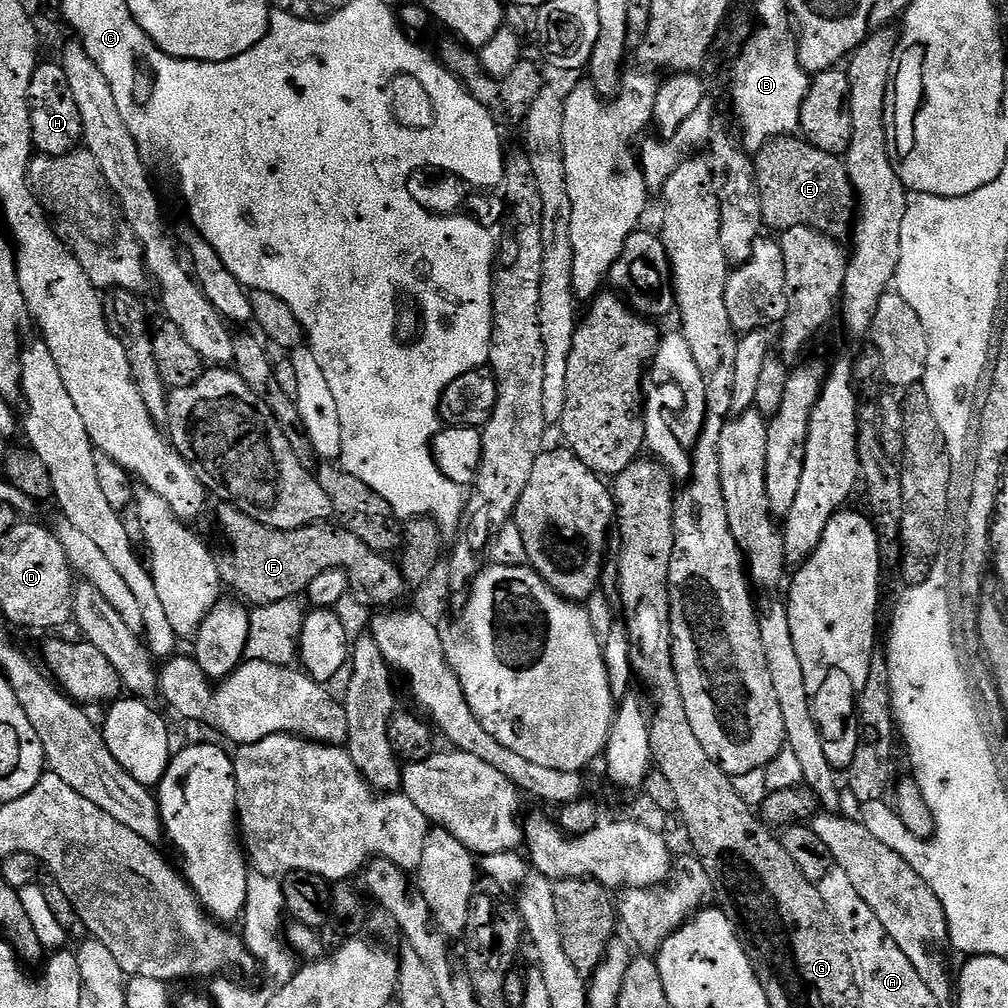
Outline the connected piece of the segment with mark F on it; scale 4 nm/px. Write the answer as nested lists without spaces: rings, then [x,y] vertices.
[[[228,502],[223,505],[220,512],[220,528],[224,531],[224,536],[228,539],[228,544],[232,547],[232,556],[219,561],[220,578],[225,585],[228,584],[237,592],[237,597],[243,598],[249,605],[259,606],[270,603],[281,602],[282,599],[290,599],[292,596],[299,596],[307,593],[308,587],[318,574],[341,571],[348,577],[351,591],[356,592],[356,596],[364,604],[369,604],[372,610],[388,610],[403,598],[410,588],[404,583],[403,574],[395,563],[387,555],[370,550],[354,534],[347,532],[345,528],[333,526],[328,522],[311,524],[298,530],[283,532],[277,528],[266,526],[254,518],[250,518],[245,512],[237,508],[235,504]]]

